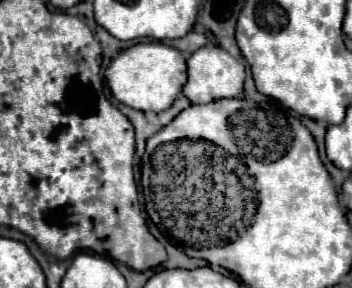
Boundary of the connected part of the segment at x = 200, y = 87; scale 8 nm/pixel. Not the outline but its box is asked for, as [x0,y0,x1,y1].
[183,46,245,104]

